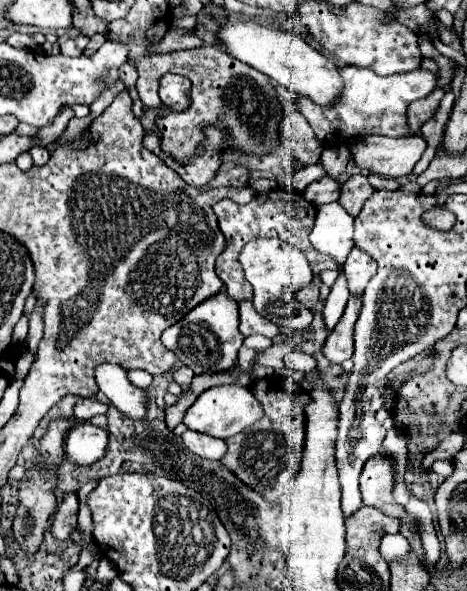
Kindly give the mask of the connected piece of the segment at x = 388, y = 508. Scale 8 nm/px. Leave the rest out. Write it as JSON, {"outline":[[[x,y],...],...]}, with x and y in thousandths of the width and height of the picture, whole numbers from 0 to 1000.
{"outline":[[[814,760],[801,773],[792,773],[775,794],[771,804],[771,831],[775,844],[779,844],[779,854],[792,854],[792,858],[805,858],[814,861],[818,868],[835,871],[835,875],[852,875],[852,878],[865,878],[865,858],[844,848],[844,831],[848,824],[848,794],[844,794],[844,770],[831,763],[831,760]]]}

